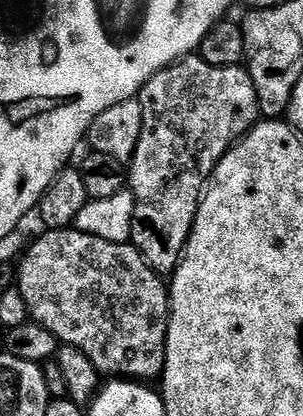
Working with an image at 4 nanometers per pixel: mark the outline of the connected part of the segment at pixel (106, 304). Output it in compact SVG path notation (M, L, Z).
M75 227L46 229L20 258L16 269L16 288L32 321L42 325L61 344L80 347L98 368L99 374L114 379L137 379L150 383L161 378L166 362L166 336L170 322L168 285L133 245L112 243L96 235L82 234Z

